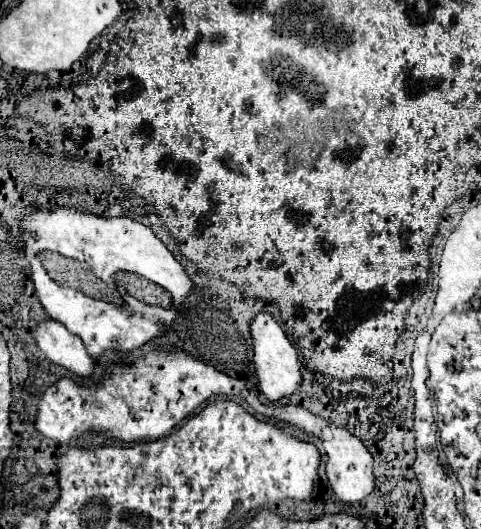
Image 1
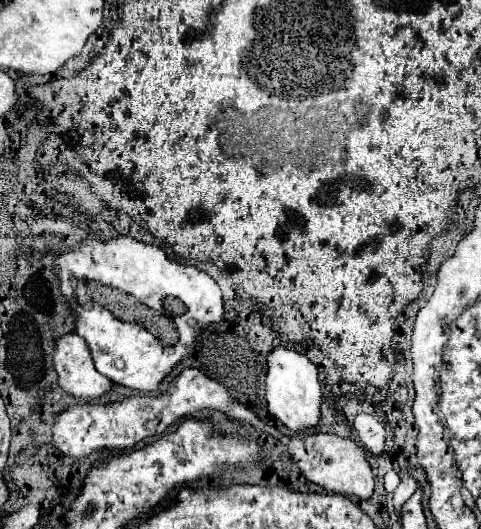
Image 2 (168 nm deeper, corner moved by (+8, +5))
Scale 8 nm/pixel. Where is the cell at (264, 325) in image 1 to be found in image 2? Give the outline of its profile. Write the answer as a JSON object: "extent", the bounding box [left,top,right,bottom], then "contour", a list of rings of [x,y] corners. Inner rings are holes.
{"extent":[266,348,322,432],"contour":[[[274,348],[268,354],[268,372],[266,372],[266,402],[270,414],[282,420],[294,432],[308,432],[310,426],[320,422],[320,402],[322,390],[318,382],[316,366],[300,352]]]}

